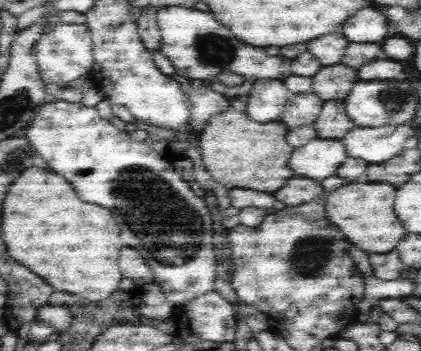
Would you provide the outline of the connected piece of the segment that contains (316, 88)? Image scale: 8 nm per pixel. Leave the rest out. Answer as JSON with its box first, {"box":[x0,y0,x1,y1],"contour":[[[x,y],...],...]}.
{"box":[313,64,359,100],"contour":[[[341,64],[327,66],[313,76],[313,92],[323,100],[345,98],[357,82],[359,82],[357,70]]]}

